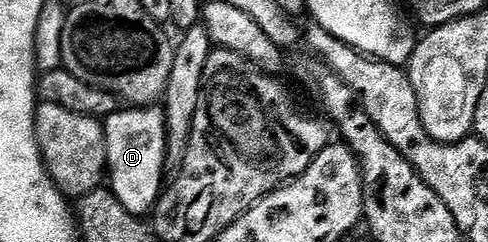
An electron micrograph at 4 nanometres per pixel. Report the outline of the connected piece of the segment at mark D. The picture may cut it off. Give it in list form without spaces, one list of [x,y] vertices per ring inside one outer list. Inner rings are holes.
[[[122,107],[105,118],[104,128],[110,192],[133,217],[142,219],[145,213],[146,216],[153,214],[164,188],[162,176],[168,170],[165,112],[158,107]]]

